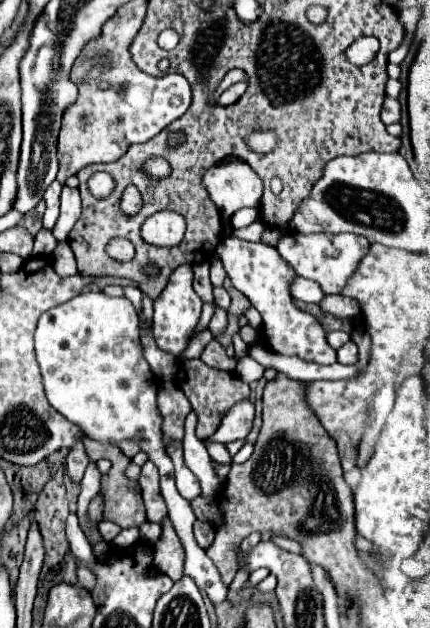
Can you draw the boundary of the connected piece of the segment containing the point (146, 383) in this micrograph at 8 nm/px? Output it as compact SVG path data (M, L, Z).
M86 292L62 306L56 306L44 312L36 328L36 360L40 364L46 398L54 410L58 410L70 422L78 424L96 442L114 444L122 440L136 440L142 444L142 450L150 456L150 460L160 470L160 492L168 506L172 526L186 550L186 566L184 566L186 576L190 576L194 584L202 592L206 592L214 604L220 604L222 600L226 600L228 588L224 586L216 566L210 562L206 552L194 540L194 534L192 534L192 524L196 522L194 512L190 510L190 502L178 494L174 484L174 464L162 448L162 430L160 430L162 418L156 408L156 394L158 394L160 382L158 378L154 378L154 374L150 374L150 366L146 366L146 360L142 358L142 350L138 350L138 314L132 302L128 302L128 298L112 298L104 292Z

